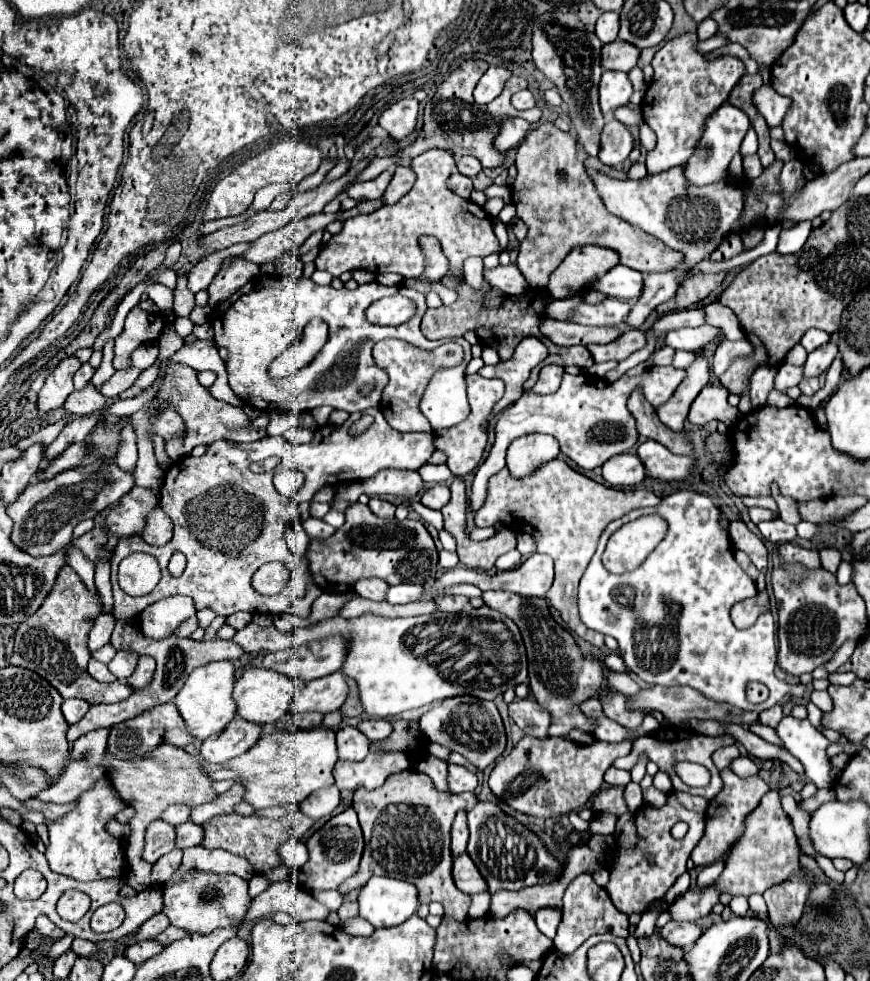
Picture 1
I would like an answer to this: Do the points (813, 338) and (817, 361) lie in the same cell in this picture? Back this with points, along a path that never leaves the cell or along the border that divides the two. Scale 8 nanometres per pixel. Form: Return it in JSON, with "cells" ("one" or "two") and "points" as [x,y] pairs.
{"cells":"two","points":[[808,354],[815,351],[816,348],[822,347],[824,344],[829,343],[829,341],[831,341],[830,334]]}

